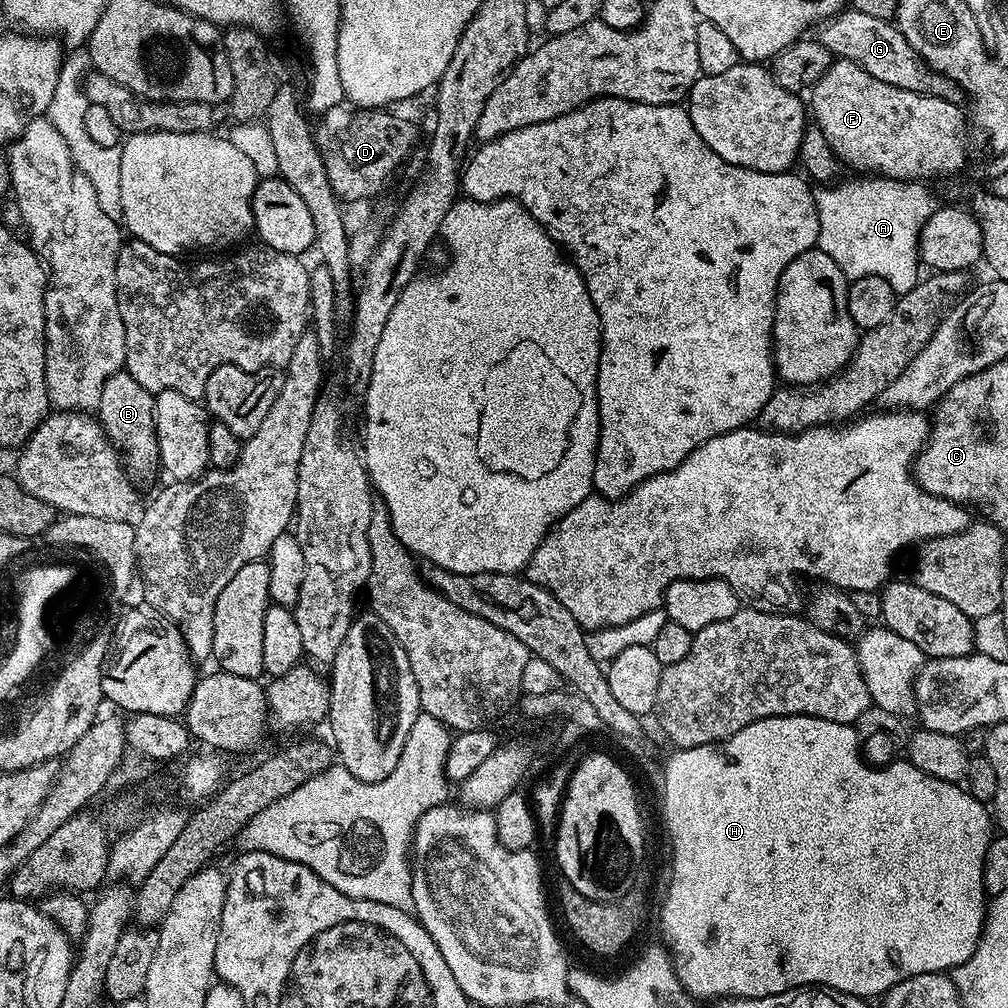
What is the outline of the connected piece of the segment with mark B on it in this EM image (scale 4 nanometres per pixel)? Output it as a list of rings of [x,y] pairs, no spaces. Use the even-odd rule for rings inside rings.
[[[121,370],[106,378],[106,386],[102,386],[102,398],[95,411],[110,442],[126,457],[129,473],[157,471],[160,455],[154,426],[153,393],[138,386],[138,382],[134,382],[134,378],[127,370]]]

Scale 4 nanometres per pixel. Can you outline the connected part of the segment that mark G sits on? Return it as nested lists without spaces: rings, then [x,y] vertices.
[[[845,10],[819,25],[818,39],[822,46],[826,46],[826,50],[832,52],[835,59],[849,60],[854,62],[854,66],[862,66],[862,70],[866,70],[866,74],[871,74],[873,78],[878,78],[878,82],[890,82],[890,86],[949,100],[951,104],[960,104],[965,99],[964,89],[931,68],[916,53],[914,46],[906,42],[900,29],[891,20],[874,18],[871,14],[862,14],[855,10]]]

